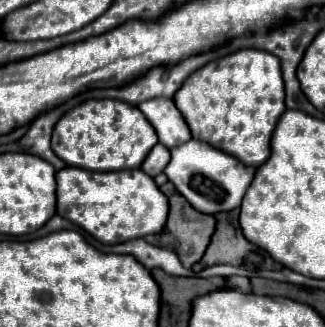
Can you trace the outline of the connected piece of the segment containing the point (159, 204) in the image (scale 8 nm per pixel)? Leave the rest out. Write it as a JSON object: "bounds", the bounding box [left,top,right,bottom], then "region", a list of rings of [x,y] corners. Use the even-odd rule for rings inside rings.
{"bounds":[56,167,168,243],"region":[[[64,167],[56,173],[56,213],[102,243],[122,243],[136,237],[160,233],[168,215],[168,199],[158,189],[152,177],[142,169],[128,171],[92,172],[76,167]]]}

